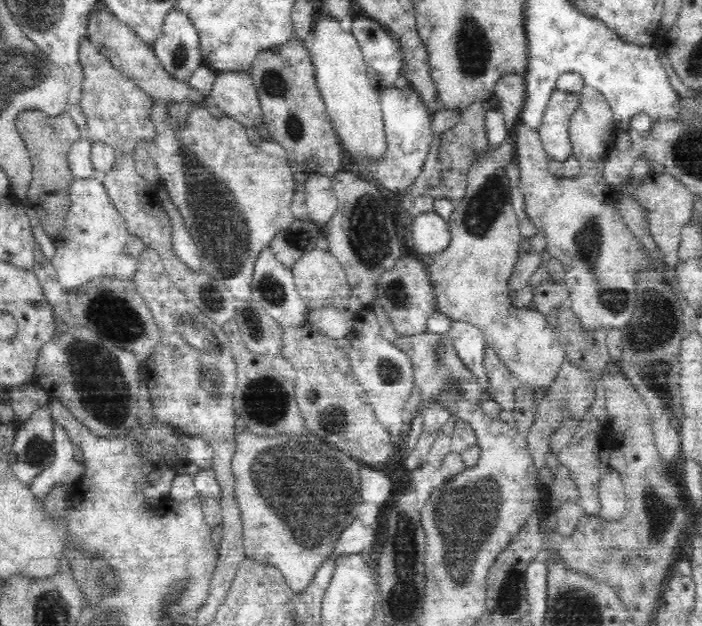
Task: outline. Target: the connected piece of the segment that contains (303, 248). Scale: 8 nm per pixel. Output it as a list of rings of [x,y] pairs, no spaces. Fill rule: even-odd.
[[[294,219],[294,222],[281,230],[269,245],[276,258],[288,269],[292,270],[297,262],[311,250],[316,249],[316,242],[324,230],[320,230],[312,220]]]

